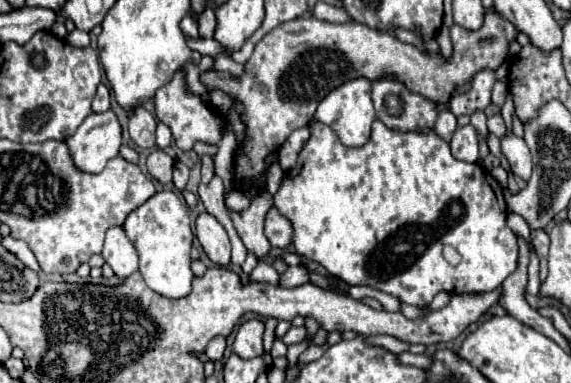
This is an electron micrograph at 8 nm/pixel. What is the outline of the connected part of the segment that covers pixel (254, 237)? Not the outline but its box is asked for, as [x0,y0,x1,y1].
[229,191,273,259]

